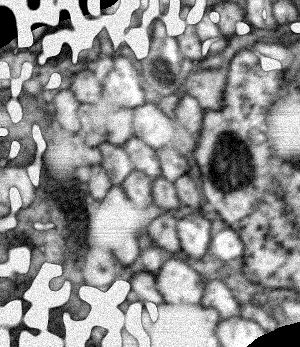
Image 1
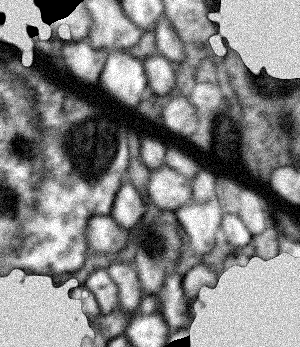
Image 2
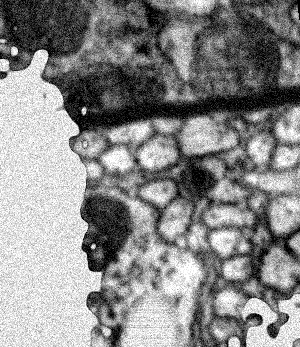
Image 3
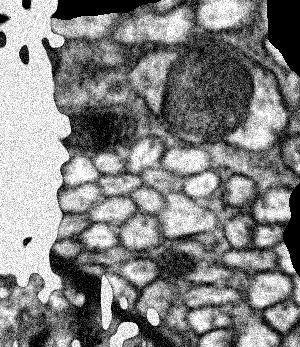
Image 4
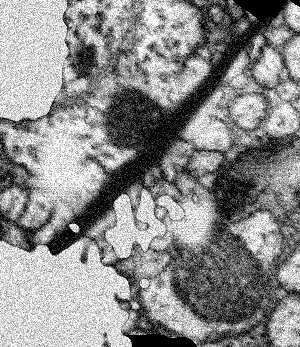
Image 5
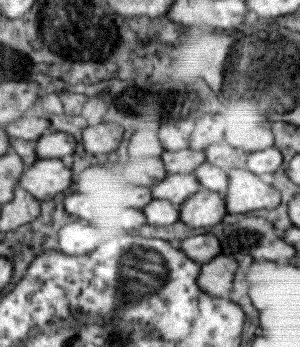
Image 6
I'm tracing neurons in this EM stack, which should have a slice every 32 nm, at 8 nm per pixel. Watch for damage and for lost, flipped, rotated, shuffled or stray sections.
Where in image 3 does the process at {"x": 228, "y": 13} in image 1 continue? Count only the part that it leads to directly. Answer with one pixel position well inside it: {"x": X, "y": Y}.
{"x": 237, "y": 269}

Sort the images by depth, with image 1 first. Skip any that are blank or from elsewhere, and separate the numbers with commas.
1, 5, 2, 6, 4, 3

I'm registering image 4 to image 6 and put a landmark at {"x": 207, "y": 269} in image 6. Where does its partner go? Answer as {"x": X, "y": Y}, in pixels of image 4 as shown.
{"x": 147, "y": 295}

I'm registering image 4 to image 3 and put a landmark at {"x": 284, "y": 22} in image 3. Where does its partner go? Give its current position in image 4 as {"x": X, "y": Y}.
{"x": 257, "y": 51}

